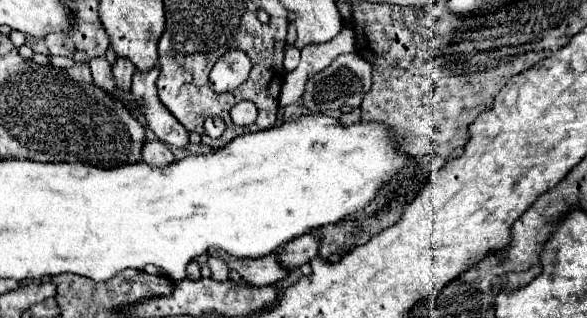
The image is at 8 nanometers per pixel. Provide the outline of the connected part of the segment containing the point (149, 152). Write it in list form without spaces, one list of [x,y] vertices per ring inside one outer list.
[[[147,141],[143,147],[143,161],[151,167],[167,167],[171,161],[175,161],[169,147],[161,141]]]

